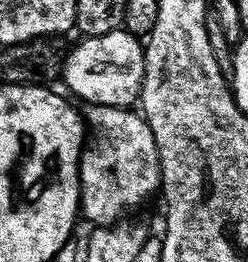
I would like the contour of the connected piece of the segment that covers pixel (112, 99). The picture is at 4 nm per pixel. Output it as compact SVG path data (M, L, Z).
M124 29L103 33L101 36L85 37L68 48L63 59L65 83L70 96L86 99L86 104L132 108L141 98L143 85L145 48L138 36Z

